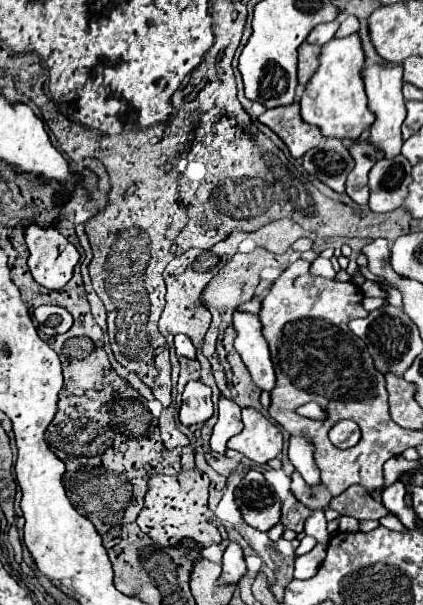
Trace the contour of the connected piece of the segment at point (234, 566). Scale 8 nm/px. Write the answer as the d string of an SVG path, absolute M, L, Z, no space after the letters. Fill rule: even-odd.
M229 542L223 554L223 576L219 578L219 584L237 584L241 576L245 576L243 550L237 542Z

